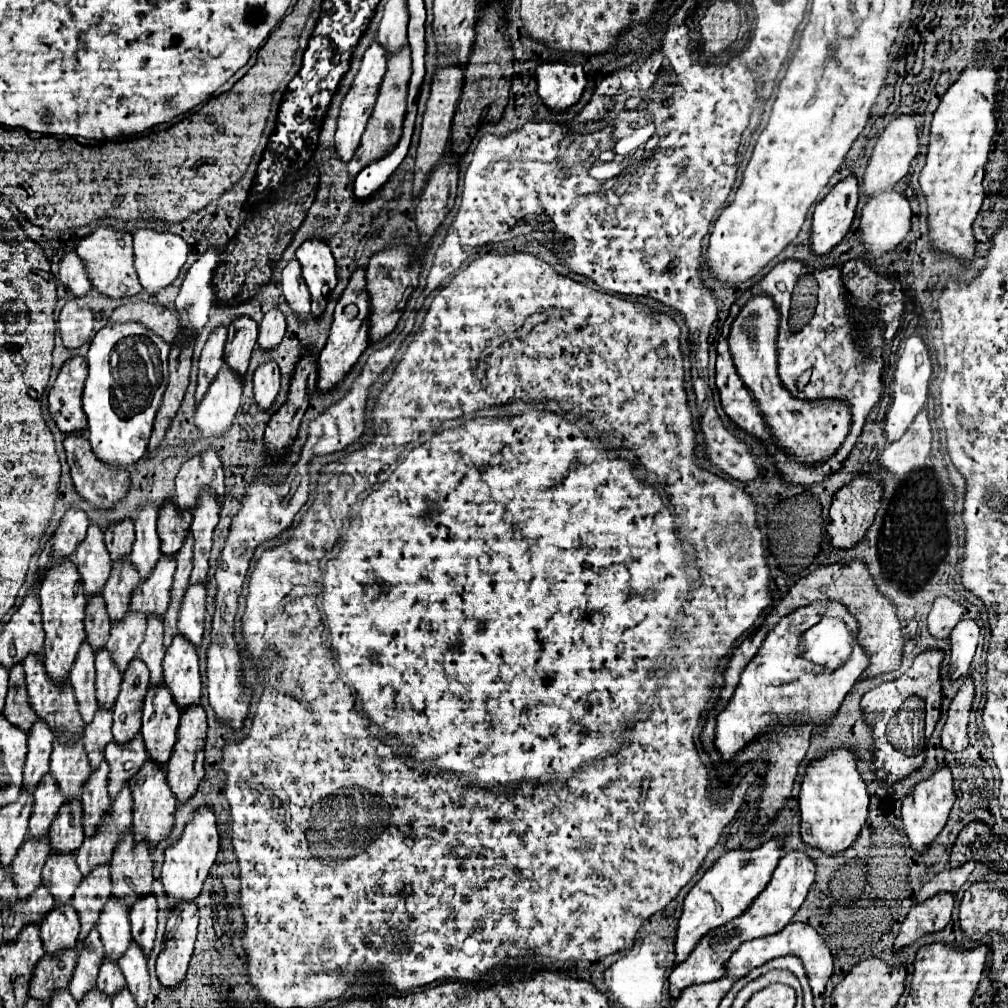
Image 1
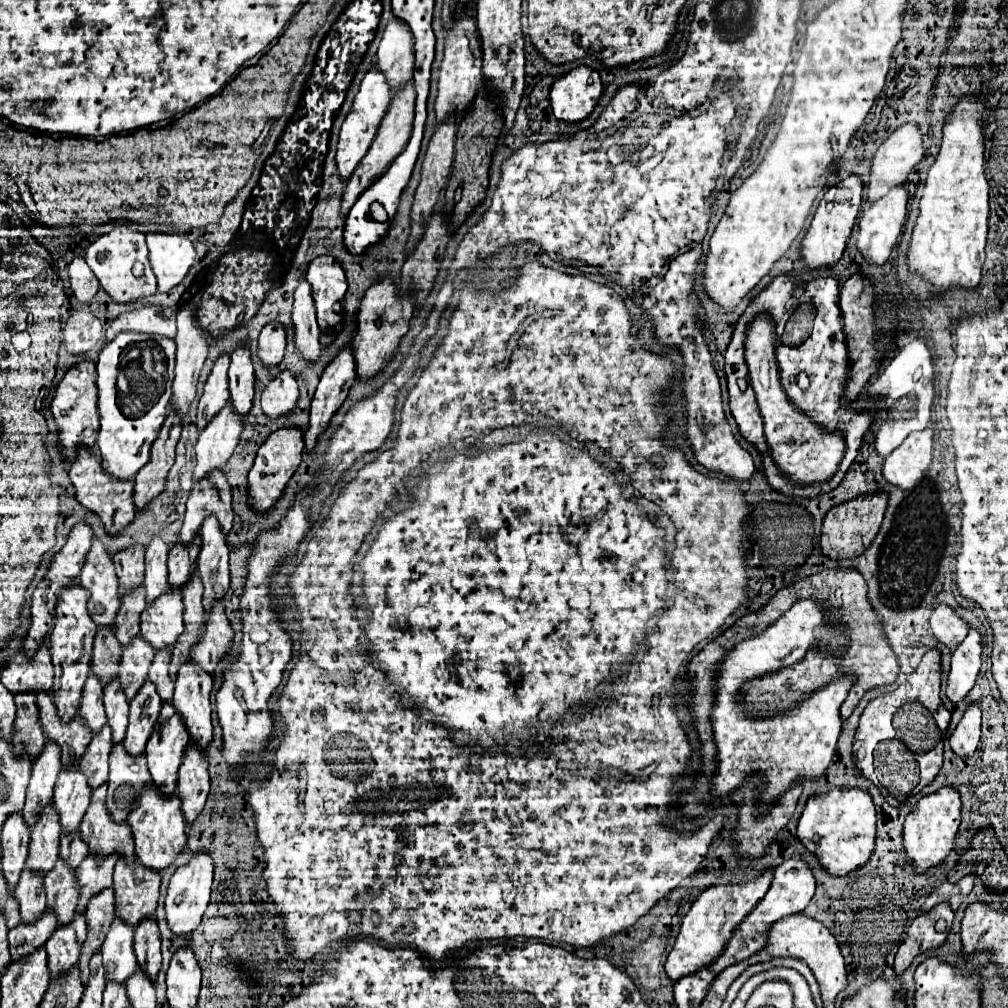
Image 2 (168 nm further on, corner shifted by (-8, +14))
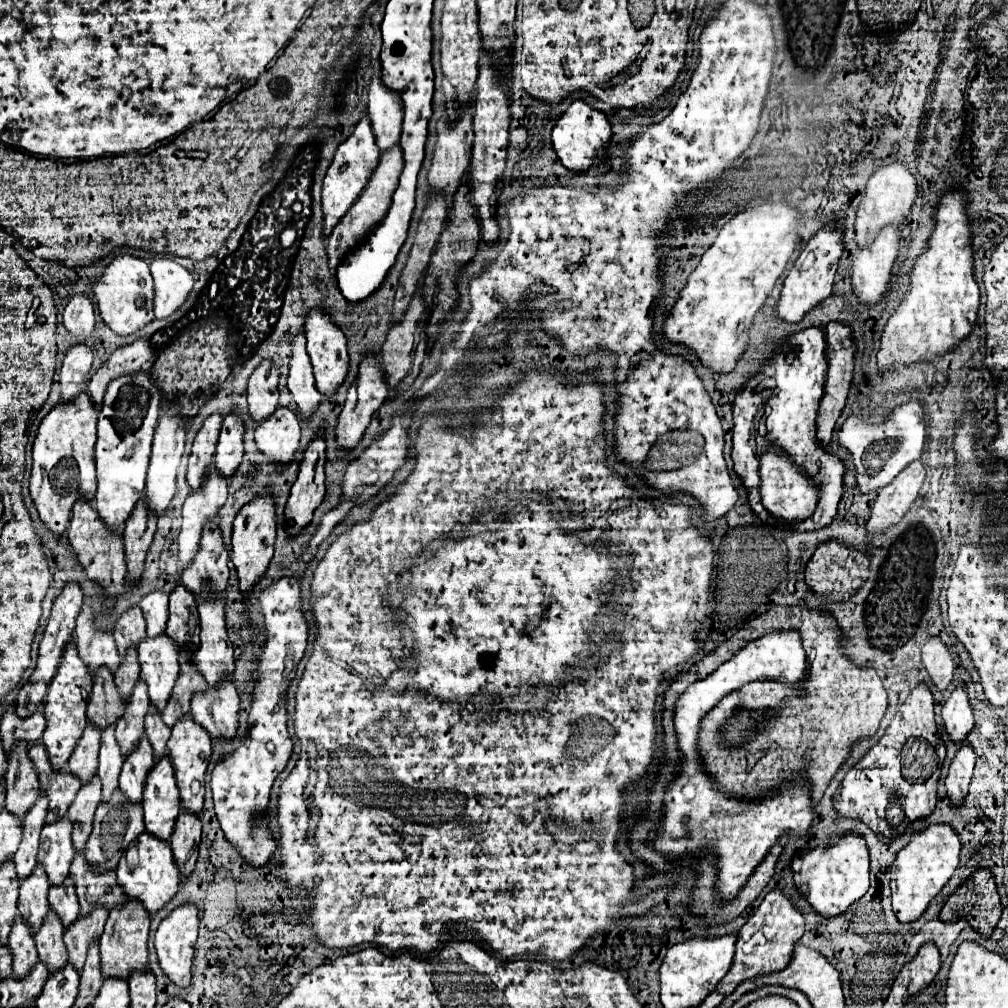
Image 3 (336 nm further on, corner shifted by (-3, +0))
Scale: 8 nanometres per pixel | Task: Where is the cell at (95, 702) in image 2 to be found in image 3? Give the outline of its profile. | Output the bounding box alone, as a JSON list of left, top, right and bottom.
[66,722,100,782]

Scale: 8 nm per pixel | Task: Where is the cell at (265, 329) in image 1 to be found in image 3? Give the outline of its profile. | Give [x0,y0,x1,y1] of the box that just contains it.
[248,360,278,420]

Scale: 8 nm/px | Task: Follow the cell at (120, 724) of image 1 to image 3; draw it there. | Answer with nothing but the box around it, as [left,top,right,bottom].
[120,734,154,802]

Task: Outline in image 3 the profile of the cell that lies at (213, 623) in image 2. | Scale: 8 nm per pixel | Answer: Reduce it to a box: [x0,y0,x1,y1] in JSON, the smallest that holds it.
[192,676,238,740]

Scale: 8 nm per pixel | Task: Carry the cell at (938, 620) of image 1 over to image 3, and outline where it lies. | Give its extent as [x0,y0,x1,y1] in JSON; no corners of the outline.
[922,636,956,690]

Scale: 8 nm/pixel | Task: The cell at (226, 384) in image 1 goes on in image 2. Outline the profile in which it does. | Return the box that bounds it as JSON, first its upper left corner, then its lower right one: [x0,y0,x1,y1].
[193,404,243,480]

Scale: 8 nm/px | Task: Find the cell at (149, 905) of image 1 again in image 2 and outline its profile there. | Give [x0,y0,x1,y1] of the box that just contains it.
[133,920,161,982]

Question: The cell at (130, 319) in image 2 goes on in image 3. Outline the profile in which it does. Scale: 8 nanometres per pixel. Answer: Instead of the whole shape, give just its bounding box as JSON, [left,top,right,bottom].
[88,338,158,404]

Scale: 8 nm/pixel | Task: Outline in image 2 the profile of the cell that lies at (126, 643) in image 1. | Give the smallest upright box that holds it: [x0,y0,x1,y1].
[119,636,155,702]

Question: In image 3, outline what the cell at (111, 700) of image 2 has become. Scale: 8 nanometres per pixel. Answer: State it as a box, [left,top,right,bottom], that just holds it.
[98,724,124,800]

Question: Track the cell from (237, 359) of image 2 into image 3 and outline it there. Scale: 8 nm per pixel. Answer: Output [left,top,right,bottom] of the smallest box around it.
[214,410,244,478]

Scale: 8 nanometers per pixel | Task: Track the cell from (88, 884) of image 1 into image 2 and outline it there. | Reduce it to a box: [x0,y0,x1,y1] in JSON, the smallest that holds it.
[79,888,115,986]

